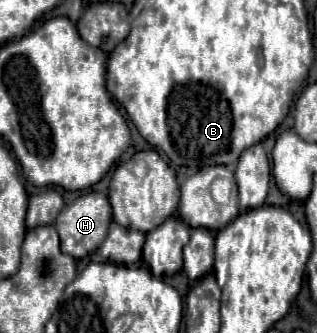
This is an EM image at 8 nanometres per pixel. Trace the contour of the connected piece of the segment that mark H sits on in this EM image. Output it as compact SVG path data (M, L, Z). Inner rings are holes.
M87 192L79 196L73 204L65 206L59 212L59 218L55 220L55 228L61 236L61 250L65 254L71 254L73 258L85 258L87 254L95 252L103 238L107 238L107 228L111 224L111 204L105 194L101 192Z

